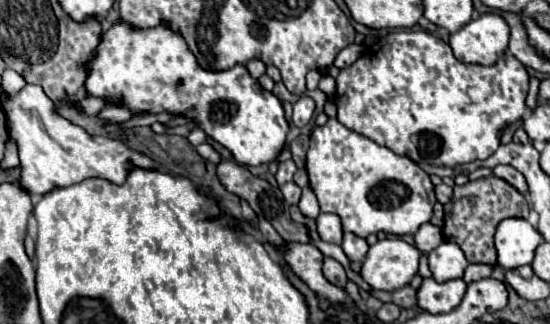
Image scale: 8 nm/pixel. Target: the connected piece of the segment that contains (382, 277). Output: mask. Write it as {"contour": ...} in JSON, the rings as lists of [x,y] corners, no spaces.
{"contour":[[[382,239],[374,243],[360,269],[360,277],[372,287],[394,291],[412,281],[418,271],[420,251],[402,239]]]}

